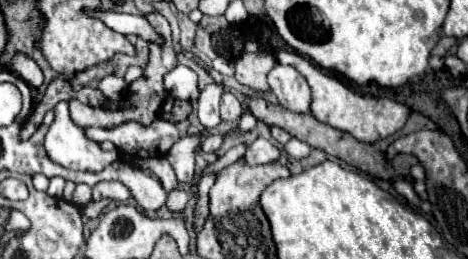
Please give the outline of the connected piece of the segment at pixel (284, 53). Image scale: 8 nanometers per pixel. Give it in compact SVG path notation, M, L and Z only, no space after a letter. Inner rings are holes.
M279 49L275 51L275 57L279 63L283 65L291 65L295 67L309 83L311 87L311 115L315 119L319 119L321 123L327 123L339 131L345 131L349 135L353 135L357 141L363 143L375 143L379 139L385 139L389 135L393 135L395 131L399 131L407 117L409 117L409 107L387 99L387 97L363 97L355 91L351 91L349 87L345 87L341 81L337 81L335 77L323 73L317 65L313 65L307 57L295 53L295 51L287 51L287 49Z

